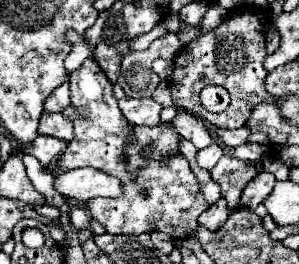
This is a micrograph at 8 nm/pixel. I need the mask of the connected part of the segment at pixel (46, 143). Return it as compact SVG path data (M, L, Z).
M36 137L36 139L34 139L32 143L28 143L28 145L18 143L18 149L20 149L20 151L24 151L24 153L28 153L28 155L34 155L44 167L48 167L48 165L54 161L54 157L58 157L58 155L62 153L64 147L66 147L64 141L60 141L60 139L50 139L50 137Z

